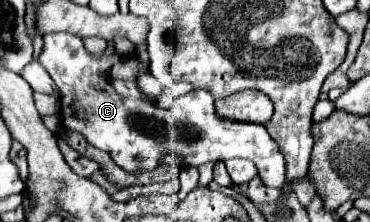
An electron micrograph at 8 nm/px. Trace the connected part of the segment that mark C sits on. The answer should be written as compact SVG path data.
M66 32L44 34L44 48L38 60L46 68L46 72L54 78L54 82L62 92L60 104L62 104L64 126L84 134L92 146L108 152L112 160L128 172L154 170L160 164L178 164L178 160L180 166L200 166L210 160L226 162L230 158L248 158L256 164L258 176L266 186L284 188L288 184L284 156L278 150L278 144L266 132L266 128L248 122L224 122L214 114L214 98L208 90L192 90L190 94L174 100L172 110L160 110L156 108L154 102L148 102L138 90L136 80L140 76L140 62L134 56L122 56L116 50L106 48L102 58L94 58L92 54L86 52L82 38Z

